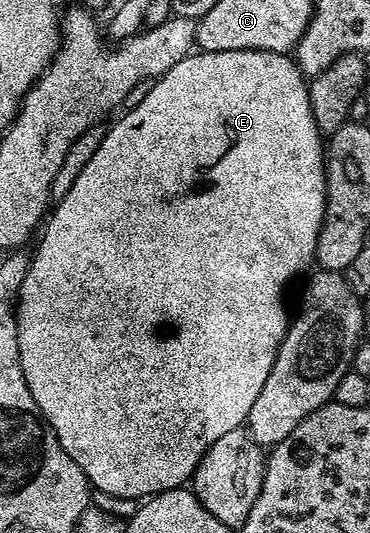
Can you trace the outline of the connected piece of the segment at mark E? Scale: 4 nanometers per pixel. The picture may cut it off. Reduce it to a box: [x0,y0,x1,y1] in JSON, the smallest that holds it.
[16,50,326,501]

